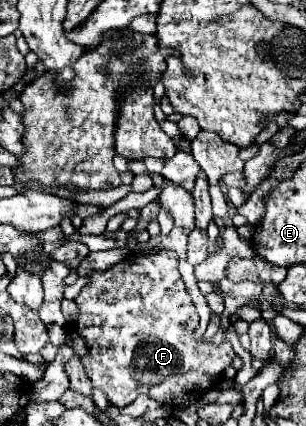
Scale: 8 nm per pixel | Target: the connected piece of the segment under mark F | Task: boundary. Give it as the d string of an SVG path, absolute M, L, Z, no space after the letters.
M174 251L130 253L108 271L90 273L88 283L74 301L78 305L78 319L72 323L72 331L82 337L88 349L80 361L84 363L92 385L102 389L114 407L126 407L136 395L140 395L142 377L138 375L152 375L152 389L166 391L166 399L176 399L176 405L196 403L220 381L224 369L236 357L230 343L212 345L206 341L194 341L192 331L198 327L198 313L180 277L178 255Z

